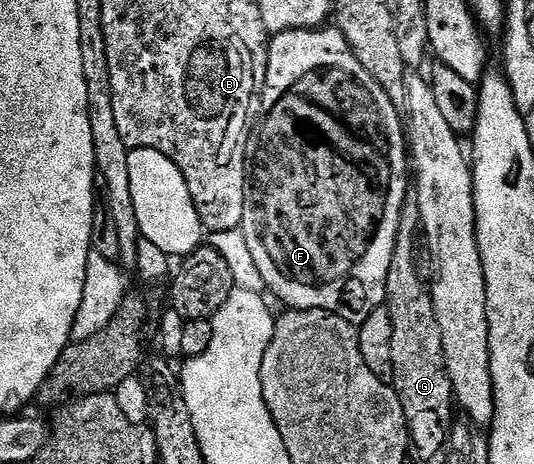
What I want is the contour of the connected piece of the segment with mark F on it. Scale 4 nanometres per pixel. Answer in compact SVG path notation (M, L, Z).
M319 27L319 28L316 28L316 29L286 29L286 30L285 30L285 31L283 31L283 32L282 32L282 33L275 33L275 34L273 34L273 36L271 36L271 37L270 37L270 38L269 38L269 41L268 41L268 48L267 48L267 50L266 50L266 54L267 54L267 55L268 55L268 63L267 63L267 64L266 64L266 85L265 85L265 86L264 86L264 87L263 87L263 89L262 89L262 103L261 103L261 106L260 106L260 113L261 113L261 116L263 116L263 115L264 115L264 116L266 116L266 118L264 118L264 119L263 119L263 121L262 121L262 122L260 122L260 123L259 123L259 125L258 125L258 122L257 122L257 125L256 125L256 132L255 132L255 133L254 133L254 134L253 134L253 137L252 137L252 148L251 148L251 149L250 149L250 150L249 150L249 153L248 153L248 172L247 172L247 175L246 175L246 198L245 198L245 199L244 199L244 215L243 215L243 216L242 216L242 223L241 223L241 226L240 226L240 228L241 228L241 230L242 230L242 234L243 234L243 235L244 235L244 239L248 239L248 247L249 247L249 249L251 249L251 250L252 250L252 259L256 259L256 267L257 267L257 268L258 268L258 270L259 270L259 271L260 271L260 275L264 275L264 283L265 283L265 284L266 284L266 287L267 287L267 290L269 290L269 292L270 292L270 293L271 293L271 294L272 294L272 293L273 293L273 292L274 292L274 293L275 293L275 295L276 295L276 296L278 296L278 297L279 297L279 299L280 299L280 300L282 300L282 301L283 301L283 303L284 303L284 304L283 304L283 306L286 306L286 307L289 307L289 308L292 308L292 309L323 309L323 310L324 310L324 311L328 311L328 312L329 312L329 313L335 313L335 314L336 314L336 315L340 315L340 316L341 316L341 317L343 317L343 318L344 318L344 319L348 319L348 320L349 320L349 321L351 321L351 322L352 322L352 324L353 324L353 325L354 325L354 326L356 326L356 327L357 327L357 326L360 326L360 325L362 325L362 324L363 324L363 323L364 323L364 319L368 319L368 315L372 315L372 311L376 311L376 307L380 307L380 306L381 306L381 305L385 305L385 304L386 304L386 284L387 284L387 283L388 283L388 267L392 267L392 255L393 255L393 254L394 254L394 248L395 248L395 247L396 247L396 235L397 235L397 234L398 234L398 224L399 224L399 223L400 223L400 215L401 215L401 214L402 214L402 207L403 207L403 205L405 205L405 204L406 204L406 202L407 202L407 200L408 200L408 194L406 194L406 161L407 161L407 165L408 165L408 133L407 133L407 130L406 130L406 129L405 129L405 128L404 128L404 117L403 117L403 114L402 114L402 113L401 113L401 112L400 112L400 109L399 109L399 106L397 106L397 105L394 105L394 104L393 104L393 103L392 103L392 99L388 99L388 91L384 91L384 87L380 87L380 83L376 83L376 79L372 79L372 75L371 75L371 74L370 74L370 73L369 73L369 72L368 72L368 71L364 71L364 67L360 67L360 59L356 59L356 55L352 55L352 51L351 51L351 50L350 50L350 48L349 48L349 47L348 47L348 43L347 43L347 42L346 42L346 40L345 40L345 39L344 39L344 35L343 35L343 34L342 34L342 33L341 33L341 32L340 32L340 31L339 31L339 30L338 30L338 29L337 29L337 28L336 28L336 27Z

